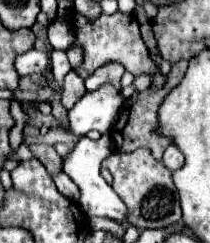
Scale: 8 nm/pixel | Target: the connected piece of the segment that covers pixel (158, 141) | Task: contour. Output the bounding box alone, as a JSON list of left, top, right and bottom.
[112,61,188,159]

